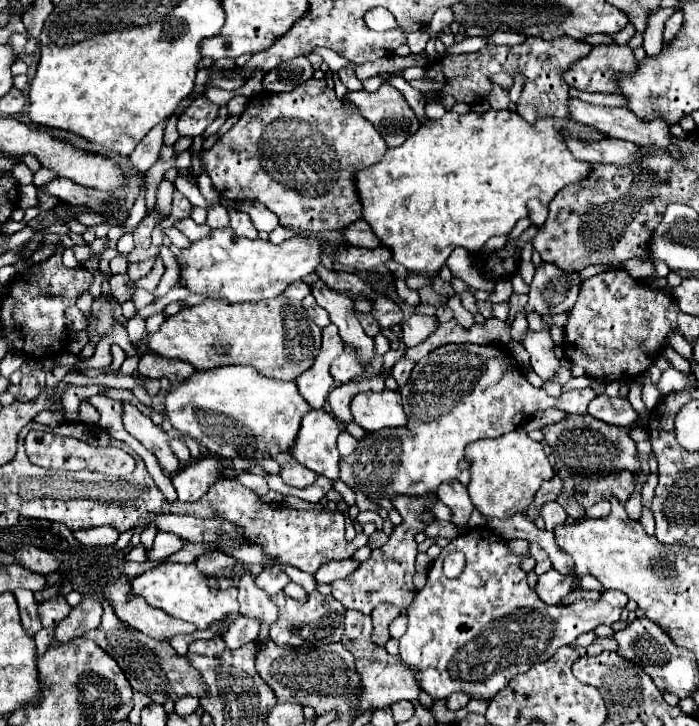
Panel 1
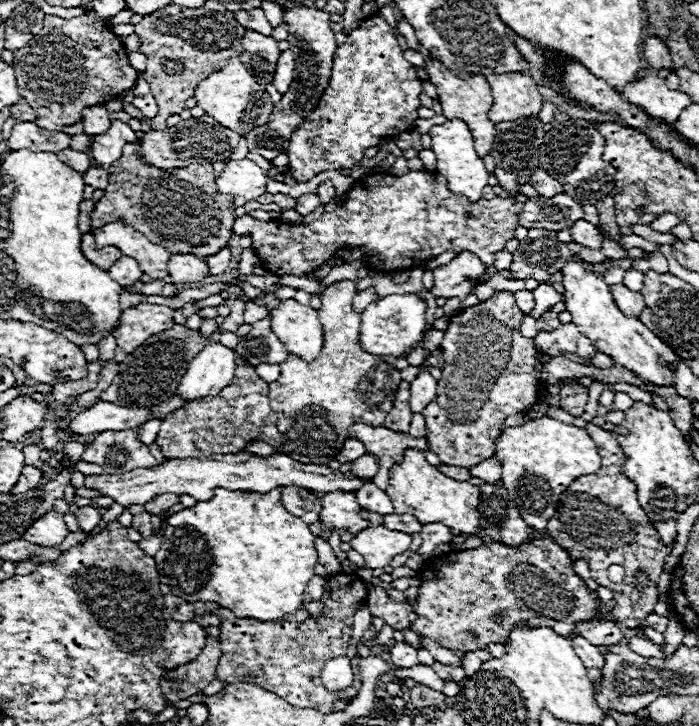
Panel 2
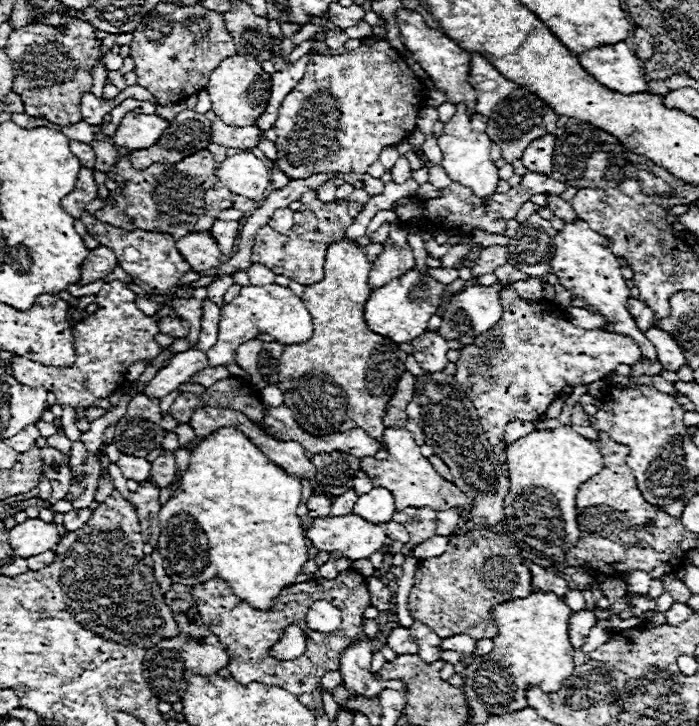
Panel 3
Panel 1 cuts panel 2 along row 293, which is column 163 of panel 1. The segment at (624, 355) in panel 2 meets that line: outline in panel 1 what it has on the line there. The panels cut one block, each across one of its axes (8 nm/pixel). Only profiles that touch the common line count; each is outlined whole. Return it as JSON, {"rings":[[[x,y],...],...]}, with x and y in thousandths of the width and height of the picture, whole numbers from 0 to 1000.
{"rings":[[[229,777],[220,785],[206,788],[203,793],[195,793],[192,799],[186,799],[189,807],[189,821],[197,818],[203,824],[209,824],[209,829],[220,837],[235,840],[237,846],[258,851],[263,857],[275,857],[280,860],[280,865],[295,868],[300,865],[306,857],[320,854],[329,843],[340,843],[340,826],[338,810],[329,813],[300,813],[295,791],[289,791],[280,777]]]}

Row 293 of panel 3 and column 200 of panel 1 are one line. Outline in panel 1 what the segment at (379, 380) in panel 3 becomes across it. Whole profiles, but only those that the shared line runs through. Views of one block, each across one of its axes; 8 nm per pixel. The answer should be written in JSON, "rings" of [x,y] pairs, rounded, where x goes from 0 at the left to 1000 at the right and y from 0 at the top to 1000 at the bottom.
{"rings":[[[403,408],[346,419],[295,413],[243,435],[223,460],[212,463],[215,482],[237,493],[263,496],[280,510],[295,512],[329,501],[355,501],[375,518],[395,523],[423,523],[438,512],[455,490],[458,474],[461,455],[441,438],[429,419],[421,421]]]}

